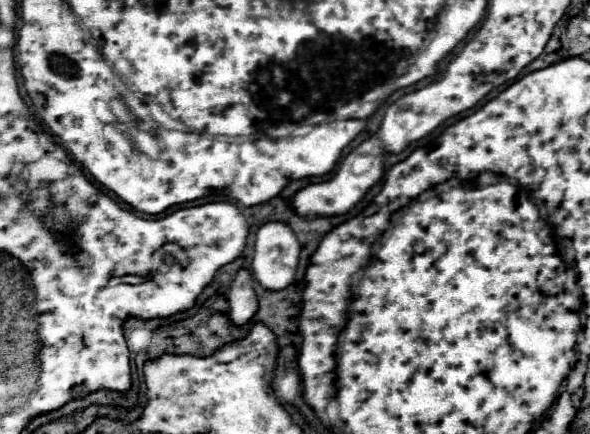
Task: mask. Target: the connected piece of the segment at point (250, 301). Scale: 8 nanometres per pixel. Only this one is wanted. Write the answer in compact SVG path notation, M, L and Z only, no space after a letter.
M239 270L229 290L229 320L233 326L245 326L259 310L253 280L247 270Z

